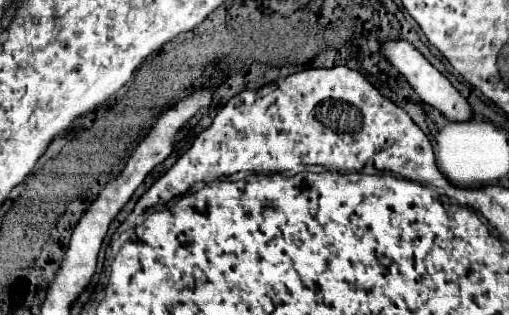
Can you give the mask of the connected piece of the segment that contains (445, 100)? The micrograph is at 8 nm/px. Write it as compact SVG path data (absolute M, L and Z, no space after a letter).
M386 41L382 43L382 53L386 55L386 59L408 79L408 83L414 87L414 91L420 95L422 101L426 101L428 105L436 107L446 119L450 121L468 121L472 117L472 109L468 105L468 101L450 85L450 81L434 67L430 65L424 55L414 49L408 41Z

